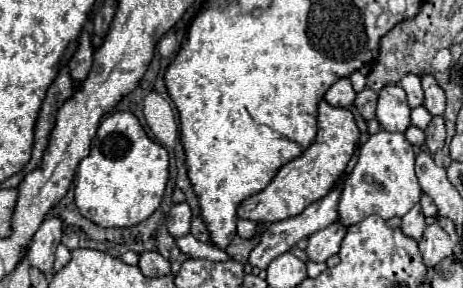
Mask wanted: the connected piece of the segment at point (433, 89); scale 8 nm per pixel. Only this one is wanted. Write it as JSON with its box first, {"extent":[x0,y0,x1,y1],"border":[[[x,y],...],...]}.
{"extent":[422,73,446,115],"border":[[[424,73],[424,77],[422,77],[422,89],[424,89],[424,107],[432,115],[442,115],[444,107],[446,107],[446,97],[444,97],[442,87],[434,79],[434,75]]]}

